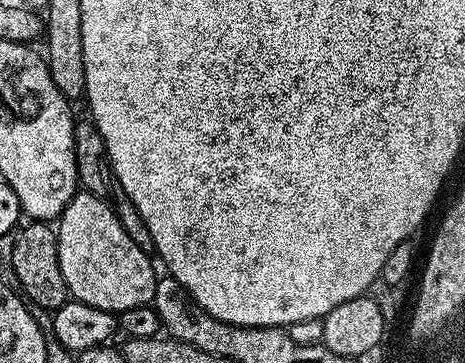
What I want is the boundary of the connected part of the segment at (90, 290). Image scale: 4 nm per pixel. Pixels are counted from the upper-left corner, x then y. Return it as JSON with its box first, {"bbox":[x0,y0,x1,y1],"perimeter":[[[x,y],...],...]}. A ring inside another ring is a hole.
{"bbox":[55,192,158,312],"perimeter":[[[87,192],[73,194],[64,211],[60,213],[55,231],[58,264],[68,285],[68,293],[75,301],[113,312],[151,303],[158,281],[158,273],[156,274],[155,268],[152,267],[153,259],[149,251],[138,248],[138,244],[134,244],[134,240],[126,236],[126,228],[122,228],[118,216],[102,200],[98,200],[98,196]]]}

